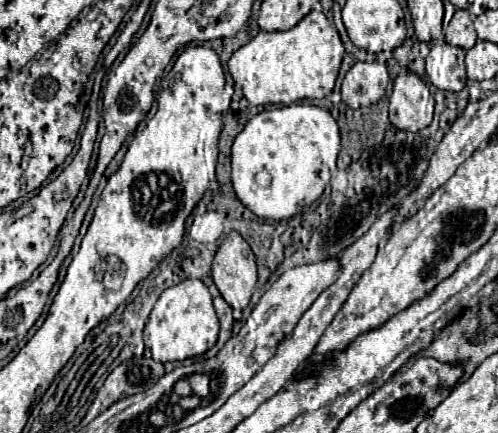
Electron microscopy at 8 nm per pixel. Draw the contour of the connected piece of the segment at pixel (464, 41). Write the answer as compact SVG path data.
M458 9L448 25L448 29L444 32L445 41L454 47L462 47L462 49L472 49L477 41L477 34L472 27L472 19L468 11Z

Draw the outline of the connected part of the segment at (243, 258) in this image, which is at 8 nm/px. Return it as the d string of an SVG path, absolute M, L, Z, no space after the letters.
M230 231L212 263L212 279L224 301L242 311L256 289L256 257L240 233Z

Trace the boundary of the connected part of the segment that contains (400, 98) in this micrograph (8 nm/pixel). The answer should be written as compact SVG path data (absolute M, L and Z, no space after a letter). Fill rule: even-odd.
M412 71L394 79L390 97L390 123L404 131L422 131L432 123L434 97L428 85Z

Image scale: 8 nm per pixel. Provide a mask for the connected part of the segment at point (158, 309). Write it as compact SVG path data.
M184 279L182 283L166 289L156 301L150 319L144 327L144 337L150 341L152 359L160 363L182 361L196 357L214 347L220 323L212 305L212 295L200 279Z

